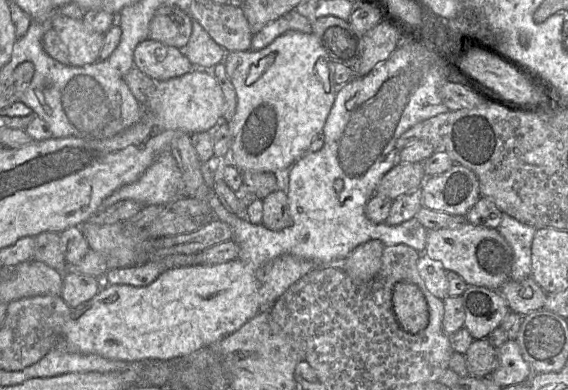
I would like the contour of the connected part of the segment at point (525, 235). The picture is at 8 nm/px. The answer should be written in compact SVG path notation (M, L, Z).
M503 213L497 229L513 250L511 279L521 281L530 277L531 248L537 229L521 223L507 213Z

